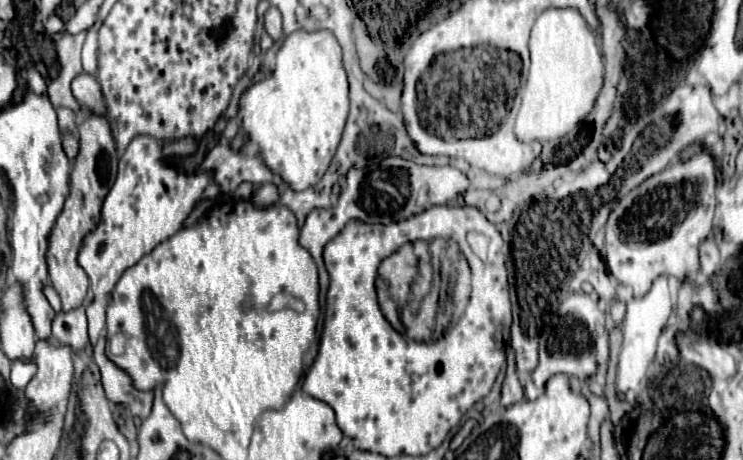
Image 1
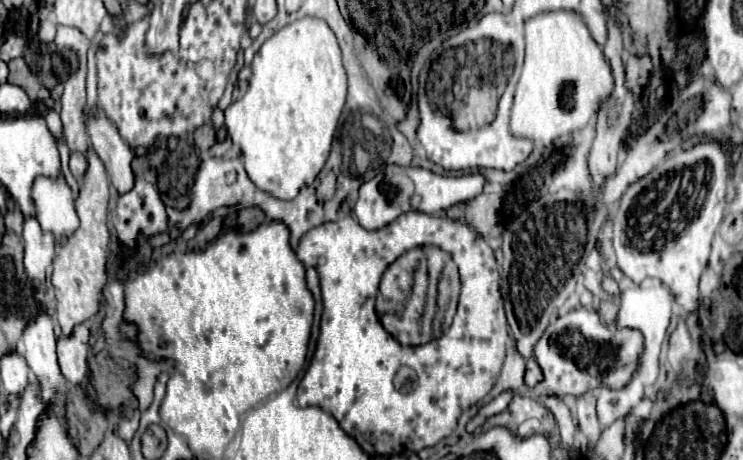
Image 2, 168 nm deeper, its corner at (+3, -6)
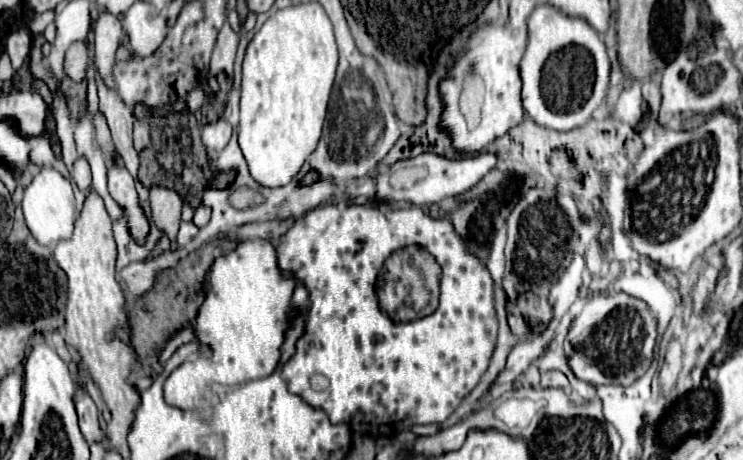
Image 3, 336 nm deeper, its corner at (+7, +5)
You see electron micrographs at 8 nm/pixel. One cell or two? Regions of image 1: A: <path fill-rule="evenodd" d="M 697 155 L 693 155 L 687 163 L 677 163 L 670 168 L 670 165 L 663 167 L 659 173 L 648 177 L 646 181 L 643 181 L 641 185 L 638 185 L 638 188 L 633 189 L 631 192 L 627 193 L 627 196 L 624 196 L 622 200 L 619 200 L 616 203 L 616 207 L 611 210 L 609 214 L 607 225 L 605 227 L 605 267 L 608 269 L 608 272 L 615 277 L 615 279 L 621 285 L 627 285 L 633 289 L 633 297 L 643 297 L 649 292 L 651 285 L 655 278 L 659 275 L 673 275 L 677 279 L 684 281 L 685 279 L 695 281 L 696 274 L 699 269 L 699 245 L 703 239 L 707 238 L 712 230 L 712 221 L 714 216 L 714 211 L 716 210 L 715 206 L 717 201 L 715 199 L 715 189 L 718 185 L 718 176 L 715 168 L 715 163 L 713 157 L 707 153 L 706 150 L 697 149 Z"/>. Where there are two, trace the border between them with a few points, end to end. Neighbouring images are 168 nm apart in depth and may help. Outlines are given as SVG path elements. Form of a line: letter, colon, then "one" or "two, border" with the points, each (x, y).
A: one

